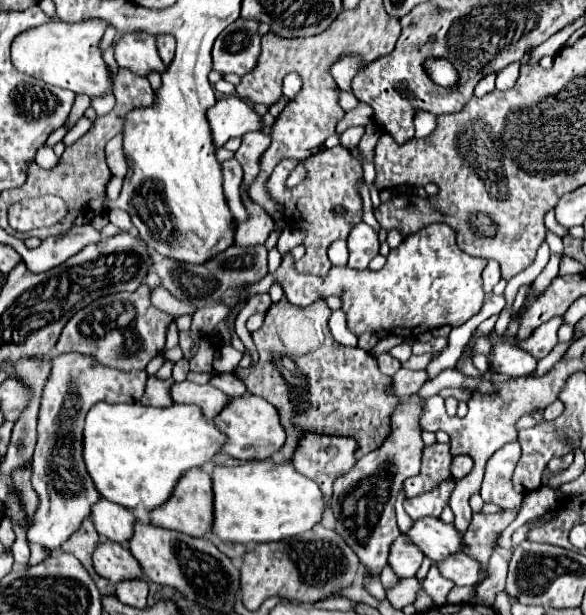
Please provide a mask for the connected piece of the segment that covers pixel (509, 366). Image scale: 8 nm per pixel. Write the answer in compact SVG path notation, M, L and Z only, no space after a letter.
M504 343L492 347L492 351L488 353L488 361L494 373L510 375L510 377L522 377L536 369L536 359L532 355L520 351L514 345L504 345Z

